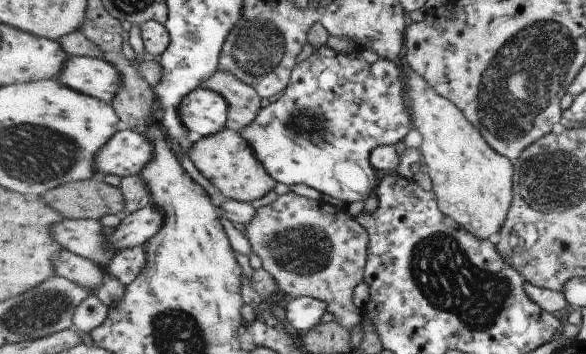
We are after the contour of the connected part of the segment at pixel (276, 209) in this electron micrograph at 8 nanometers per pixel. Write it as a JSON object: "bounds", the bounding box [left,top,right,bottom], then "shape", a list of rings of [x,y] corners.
{"bounds":[245,193,370,330],"shape":[[[293,193],[282,194],[274,202],[260,207],[258,216],[245,226],[253,251],[262,259],[262,266],[278,282],[278,288],[295,298],[310,297],[328,304],[328,312],[336,316],[336,322],[354,330],[363,322],[362,308],[354,306],[354,288],[365,280],[368,261],[370,234],[357,218],[346,210],[318,200],[310,200]]]}

